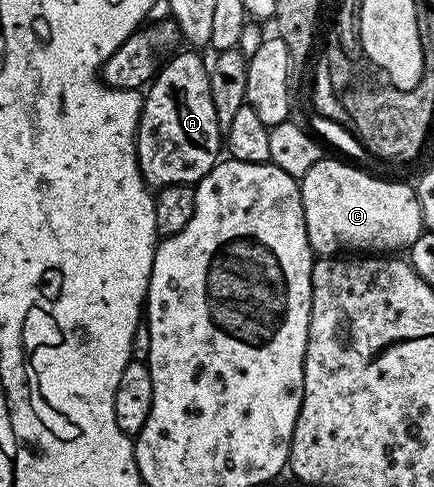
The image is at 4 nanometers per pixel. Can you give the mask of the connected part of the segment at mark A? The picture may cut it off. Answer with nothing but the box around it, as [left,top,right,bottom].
[137,51,223,187]

